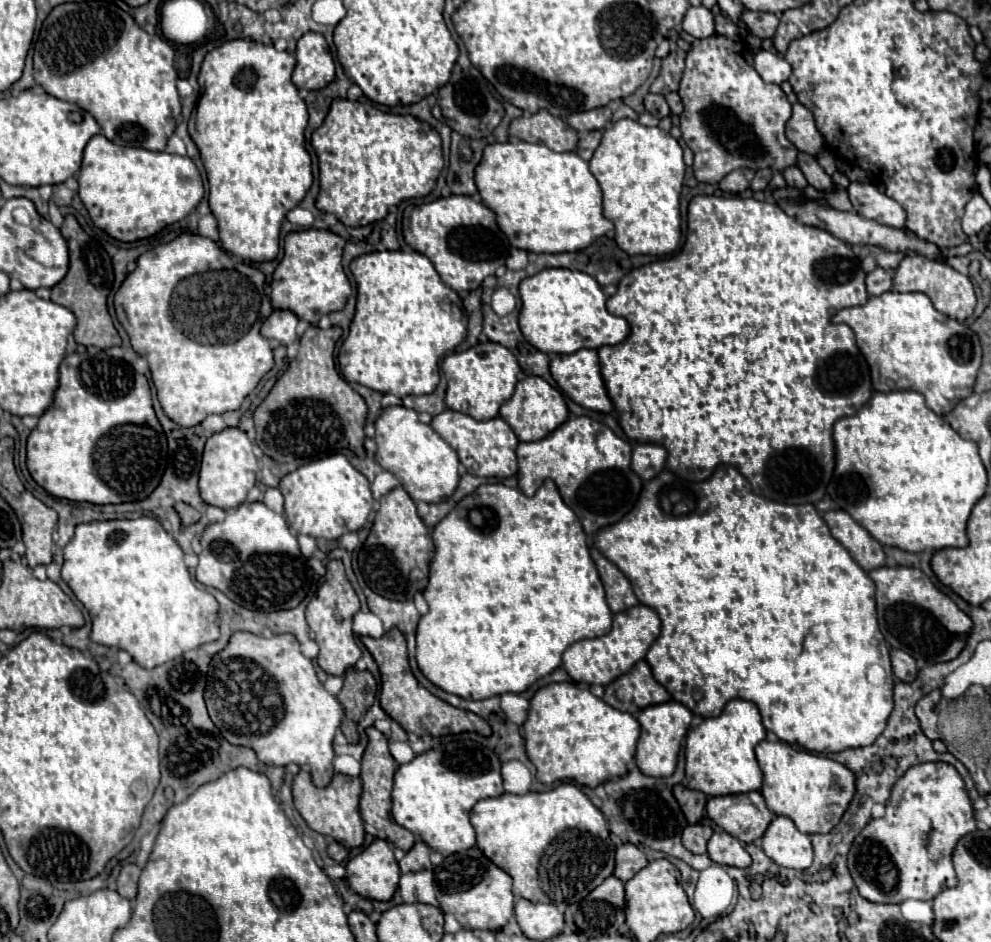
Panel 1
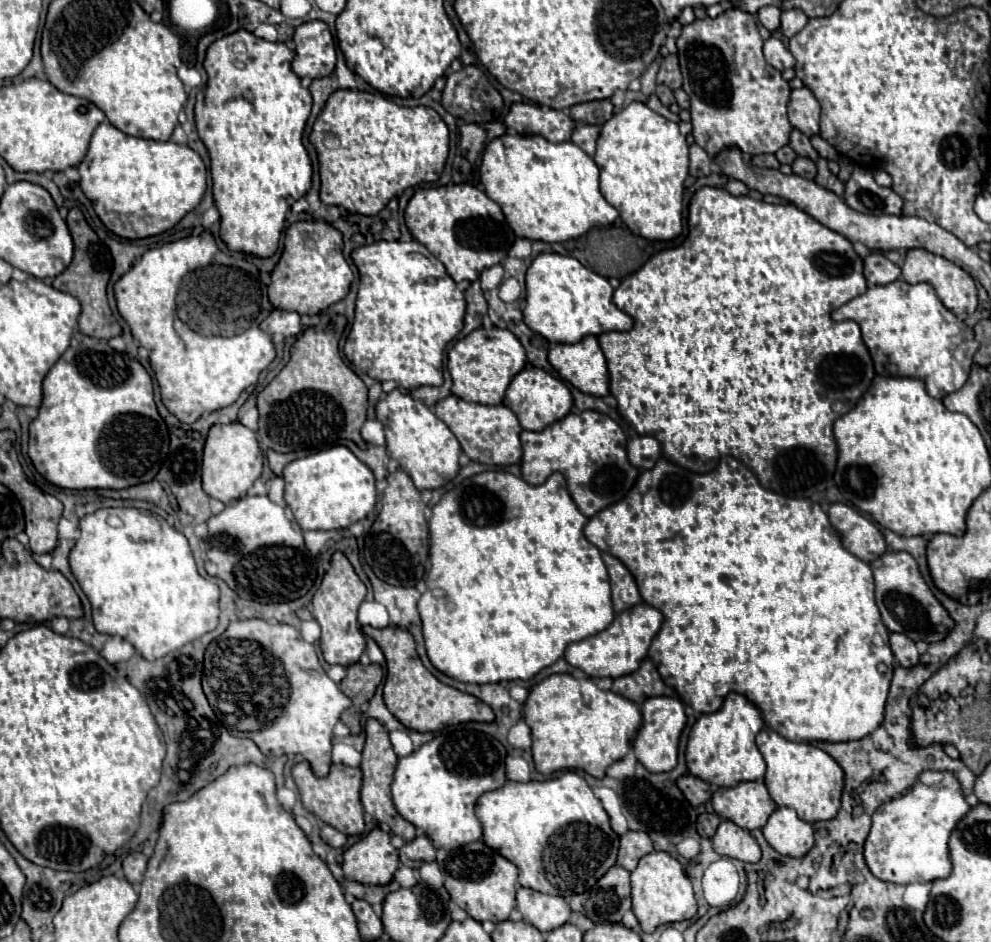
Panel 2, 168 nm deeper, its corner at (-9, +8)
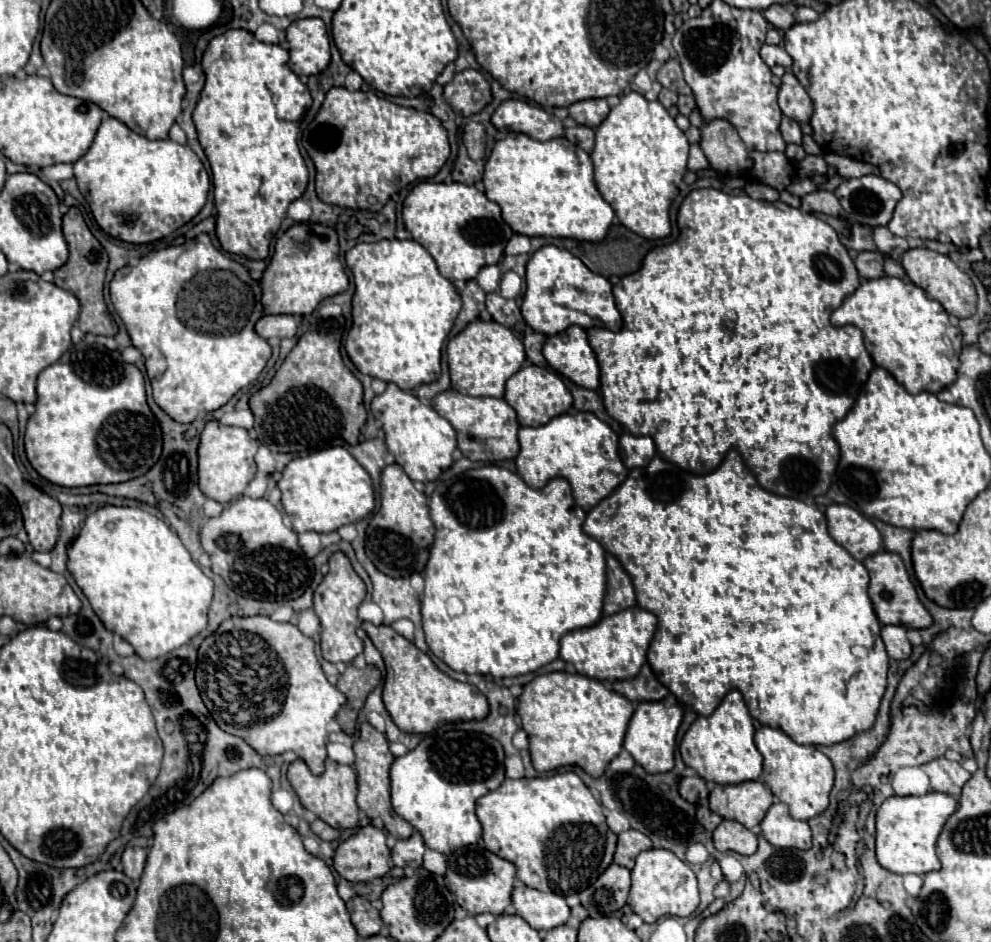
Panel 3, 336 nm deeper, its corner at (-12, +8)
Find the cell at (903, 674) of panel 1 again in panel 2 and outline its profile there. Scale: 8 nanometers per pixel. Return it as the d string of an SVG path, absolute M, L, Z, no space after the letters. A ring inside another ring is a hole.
M891 632L889 634L889 646L891 646L891 652L893 652L897 664L901 664L905 668L911 668L911 666L915 666L919 662L919 652L917 652L915 644L907 636Z

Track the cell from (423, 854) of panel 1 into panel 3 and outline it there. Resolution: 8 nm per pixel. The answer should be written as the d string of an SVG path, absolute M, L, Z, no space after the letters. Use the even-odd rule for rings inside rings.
M414 832L414 836L396 842L396 846L392 848L392 860L400 868L404 868L404 866L420 868L424 850L426 850L426 846L424 846L424 840L422 840L420 832Z

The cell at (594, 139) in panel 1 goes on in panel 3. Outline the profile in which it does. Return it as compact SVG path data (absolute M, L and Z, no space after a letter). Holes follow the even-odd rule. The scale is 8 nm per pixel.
M574 126L574 128L568 128L566 134L564 134L566 140L570 140L572 144L580 146L582 150L586 150L588 154L594 150L594 140L596 140L596 134L592 128L588 126Z

